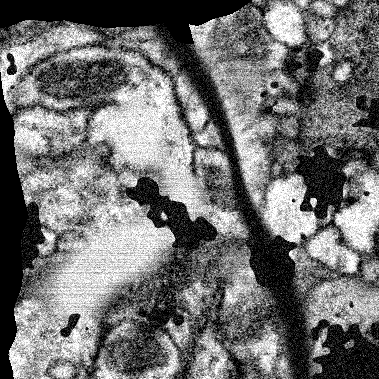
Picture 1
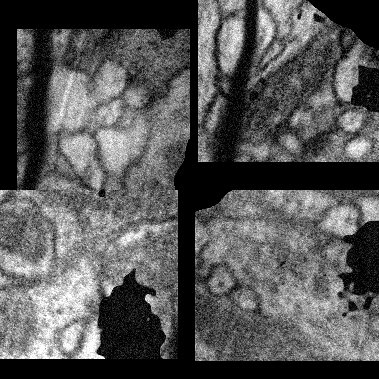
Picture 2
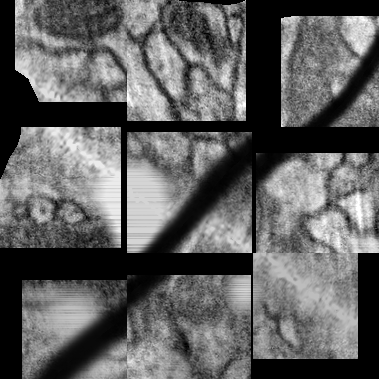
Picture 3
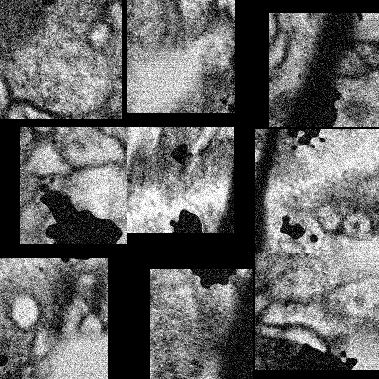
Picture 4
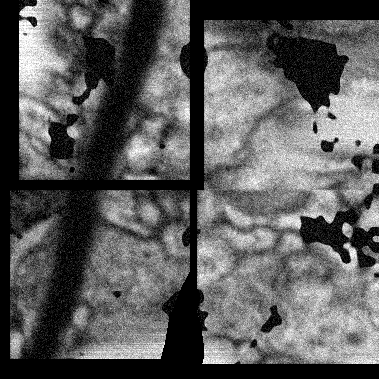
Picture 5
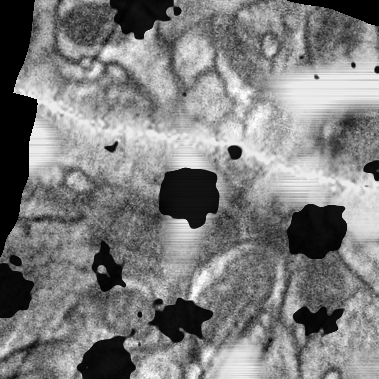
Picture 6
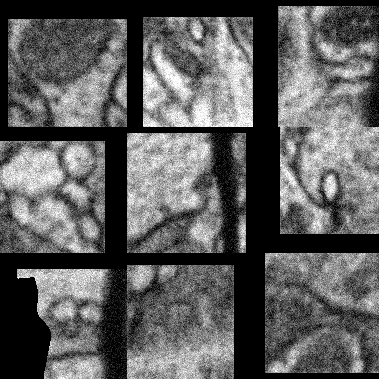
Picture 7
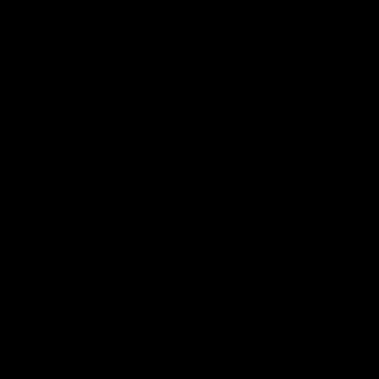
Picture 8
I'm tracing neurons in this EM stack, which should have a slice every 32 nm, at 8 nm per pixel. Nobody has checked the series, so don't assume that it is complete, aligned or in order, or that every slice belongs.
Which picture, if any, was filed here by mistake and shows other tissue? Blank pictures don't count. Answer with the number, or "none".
none

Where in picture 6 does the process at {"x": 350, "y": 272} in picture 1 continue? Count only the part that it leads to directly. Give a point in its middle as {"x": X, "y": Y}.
{"x": 374, "y": 262}

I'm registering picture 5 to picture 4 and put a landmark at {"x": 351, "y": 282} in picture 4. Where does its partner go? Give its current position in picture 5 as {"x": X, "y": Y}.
{"x": 214, "y": 280}

